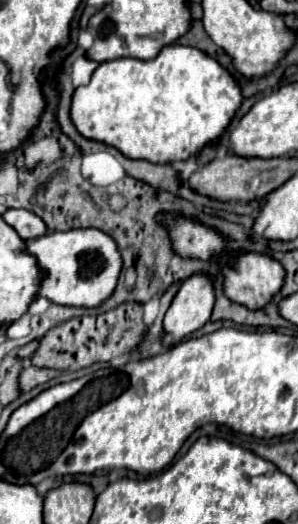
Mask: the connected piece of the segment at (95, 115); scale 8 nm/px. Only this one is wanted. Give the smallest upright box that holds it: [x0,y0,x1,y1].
[70,45,242,163]

